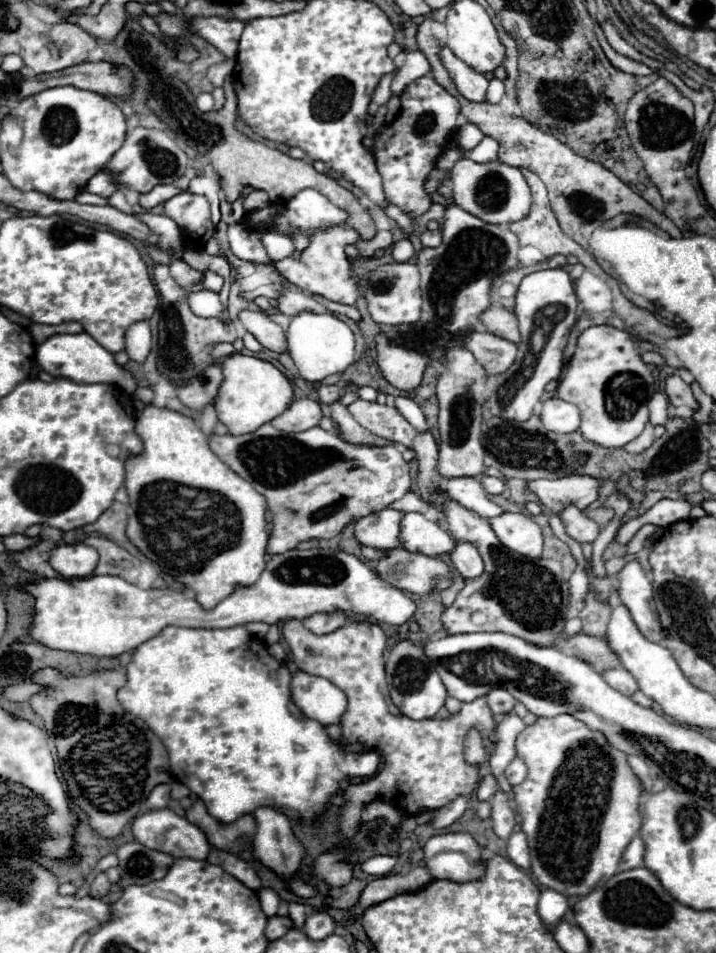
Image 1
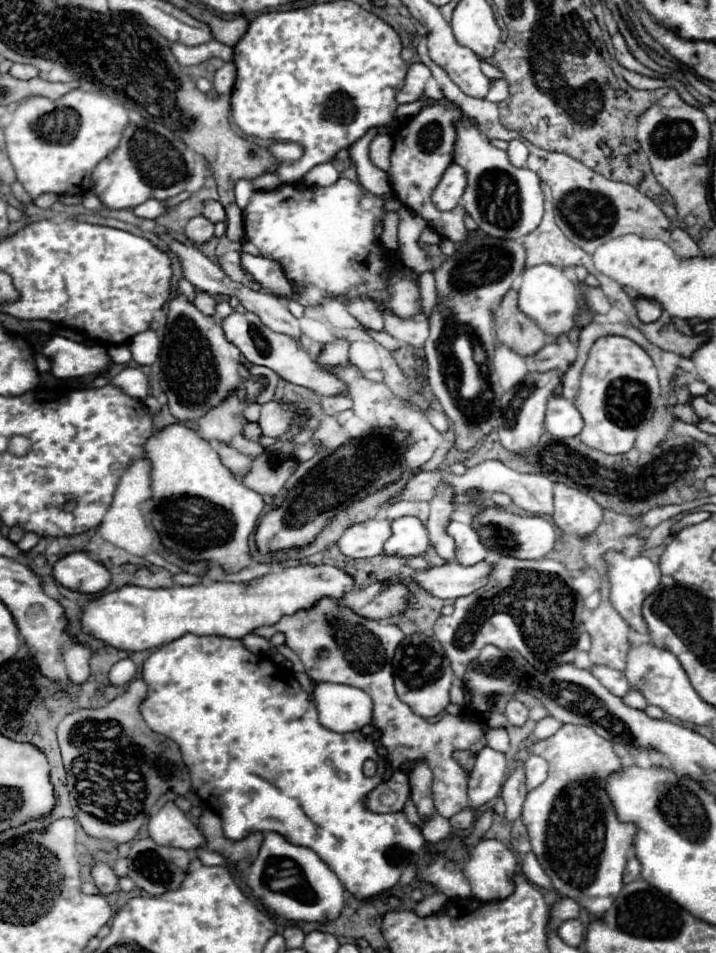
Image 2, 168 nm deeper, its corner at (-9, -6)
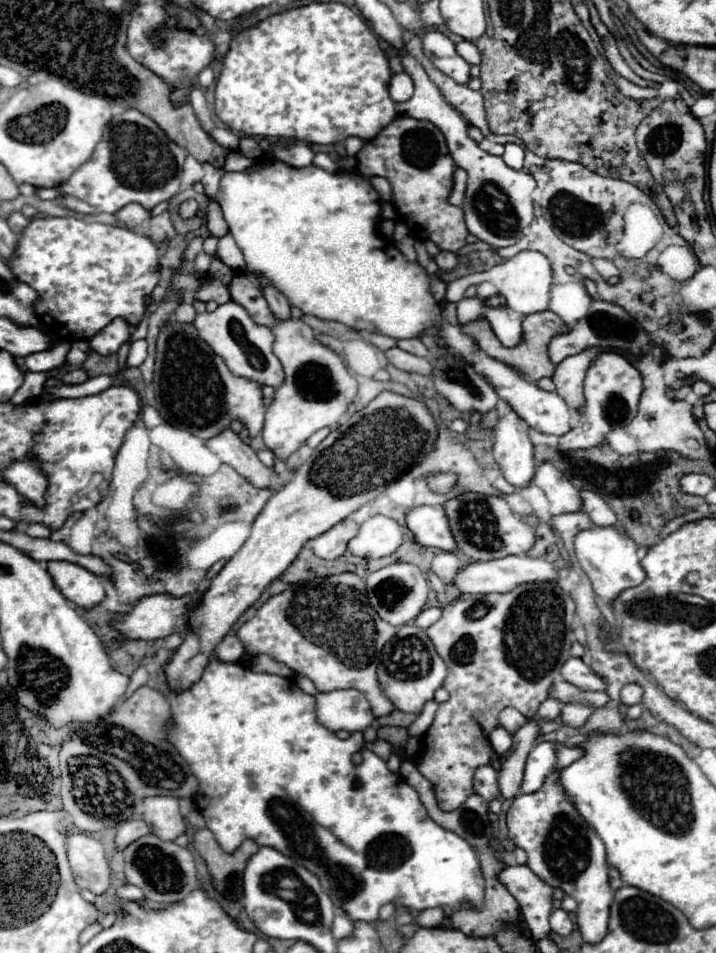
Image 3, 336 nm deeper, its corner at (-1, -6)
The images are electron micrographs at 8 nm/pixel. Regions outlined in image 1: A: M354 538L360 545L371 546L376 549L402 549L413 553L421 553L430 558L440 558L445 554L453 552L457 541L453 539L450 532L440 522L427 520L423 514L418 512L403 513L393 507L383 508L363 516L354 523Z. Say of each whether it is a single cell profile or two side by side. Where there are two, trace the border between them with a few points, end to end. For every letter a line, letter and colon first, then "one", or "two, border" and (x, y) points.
A: two, border (405, 513), (401, 518), (399, 535), (402, 546)

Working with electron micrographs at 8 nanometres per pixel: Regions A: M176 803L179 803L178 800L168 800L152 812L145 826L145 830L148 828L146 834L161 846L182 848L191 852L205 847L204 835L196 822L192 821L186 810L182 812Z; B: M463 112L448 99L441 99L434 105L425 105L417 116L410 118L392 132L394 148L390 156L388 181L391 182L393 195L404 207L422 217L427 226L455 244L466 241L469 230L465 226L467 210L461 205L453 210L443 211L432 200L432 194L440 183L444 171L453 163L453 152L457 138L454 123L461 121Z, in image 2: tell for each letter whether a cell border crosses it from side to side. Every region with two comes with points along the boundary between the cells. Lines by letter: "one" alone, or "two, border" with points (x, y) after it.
A: one
B: one

